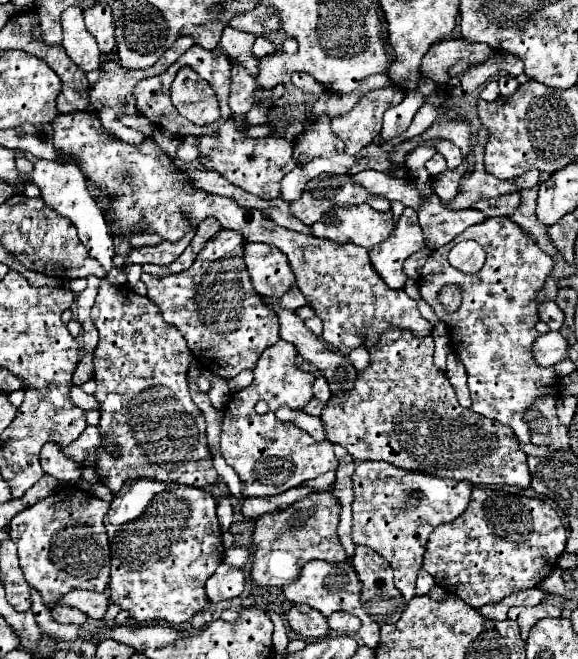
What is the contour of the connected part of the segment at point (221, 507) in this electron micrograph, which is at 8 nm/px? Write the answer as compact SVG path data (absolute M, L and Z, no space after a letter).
M230 495L224 497L224 499L218 503L218 521L220 521L222 531L228 531L228 529L230 529L230 525L232 525L232 505L230 505Z

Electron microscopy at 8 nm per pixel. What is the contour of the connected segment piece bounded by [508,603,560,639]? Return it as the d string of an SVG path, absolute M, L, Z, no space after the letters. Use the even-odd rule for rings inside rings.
M540 603L536 607L512 607L508 611L508 619L518 623L522 639L528 639L528 633L538 623L538 619L546 619L546 617L560 617L560 609L548 603Z

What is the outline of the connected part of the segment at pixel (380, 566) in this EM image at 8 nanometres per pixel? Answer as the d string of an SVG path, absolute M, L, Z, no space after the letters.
M358 545L352 565L362 581L362 609L378 625L396 623L406 607L402 593L394 587L390 563L376 551Z

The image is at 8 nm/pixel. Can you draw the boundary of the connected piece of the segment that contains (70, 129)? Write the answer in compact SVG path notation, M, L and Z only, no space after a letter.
M86 111L60 113L52 121L52 127L56 151L76 157L86 179L96 183L102 191L116 193L112 209L106 215L116 219L114 227L124 239L130 239L130 229L144 221L148 233L158 233L166 241L178 241L184 237L186 225L198 225L206 217L216 217L224 229L242 233L246 241L268 243L280 249L296 275L296 285L324 323L322 339L342 355L348 355L362 345L370 349L388 327L410 329L414 335L426 335L432 331L432 325L420 315L416 301L404 291L386 287L378 273L374 273L364 247L296 233L274 221L266 221L258 209L240 207L234 199L194 191L190 181L184 179L184 173L174 169L172 159L152 139L146 139L138 147L126 145L124 141L106 135L98 117Z

